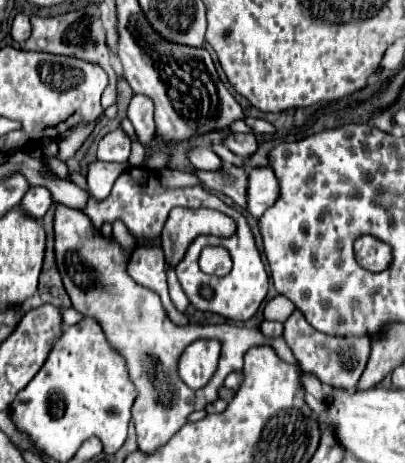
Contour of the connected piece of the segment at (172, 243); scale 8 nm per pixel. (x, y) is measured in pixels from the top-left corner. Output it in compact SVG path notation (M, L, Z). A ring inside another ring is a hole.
M206 208L172 209L160 237L160 247L166 263L176 267L182 261L190 241L198 235L230 237L235 231L234 220L219 211Z

